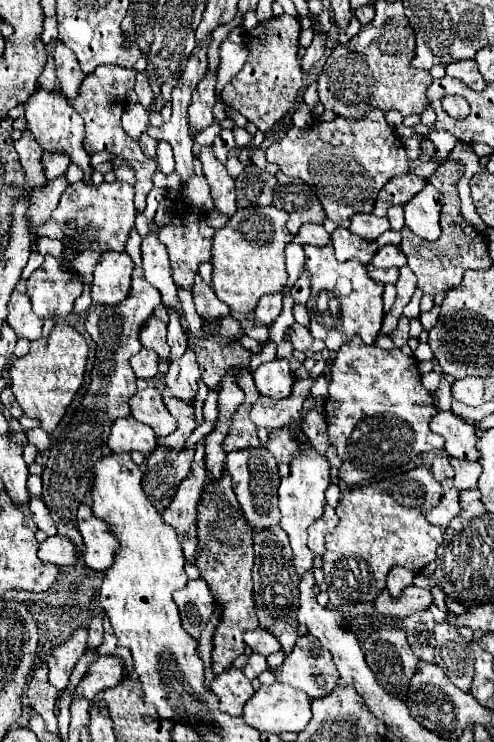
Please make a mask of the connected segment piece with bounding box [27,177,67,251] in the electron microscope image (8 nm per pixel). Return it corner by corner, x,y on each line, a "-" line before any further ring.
63,177
47,183
43,189
33,189
31,191
31,197
29,197
29,203
27,203
27,221
31,223
29,225
29,231
31,231
31,251
37,251
37,229
39,225
43,225
53,209
57,207
59,203
59,197
61,193
67,189
67,181
63,181

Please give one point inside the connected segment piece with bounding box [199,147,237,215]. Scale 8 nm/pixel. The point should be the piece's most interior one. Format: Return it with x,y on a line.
222,187

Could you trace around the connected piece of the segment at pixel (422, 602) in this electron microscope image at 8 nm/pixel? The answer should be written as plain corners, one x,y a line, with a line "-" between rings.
414,584
405,587
399,597
393,597
383,589
383,593
375,599
375,611
381,617
407,617
419,609
427,609
433,603
433,597
427,589
419,589

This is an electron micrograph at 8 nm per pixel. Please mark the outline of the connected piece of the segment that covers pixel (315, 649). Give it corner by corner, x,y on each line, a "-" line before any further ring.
311,633
297,639
293,651
273,673
279,683
293,685
295,689
305,691
311,699
329,695
339,683
331,653

